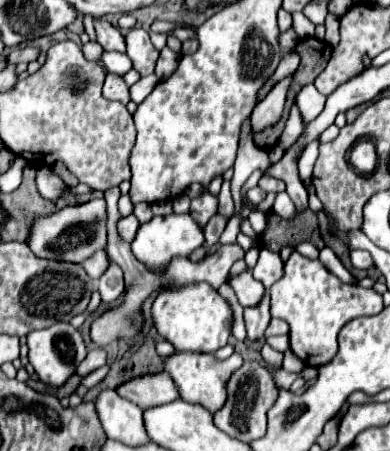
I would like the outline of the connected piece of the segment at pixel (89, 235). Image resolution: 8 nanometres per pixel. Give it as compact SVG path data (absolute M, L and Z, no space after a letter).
M92 199L82 205L64 207L52 217L36 219L30 229L28 247L34 251L36 257L68 261L68 263L84 263L96 251L106 249L108 233L106 233L106 203L104 199Z

